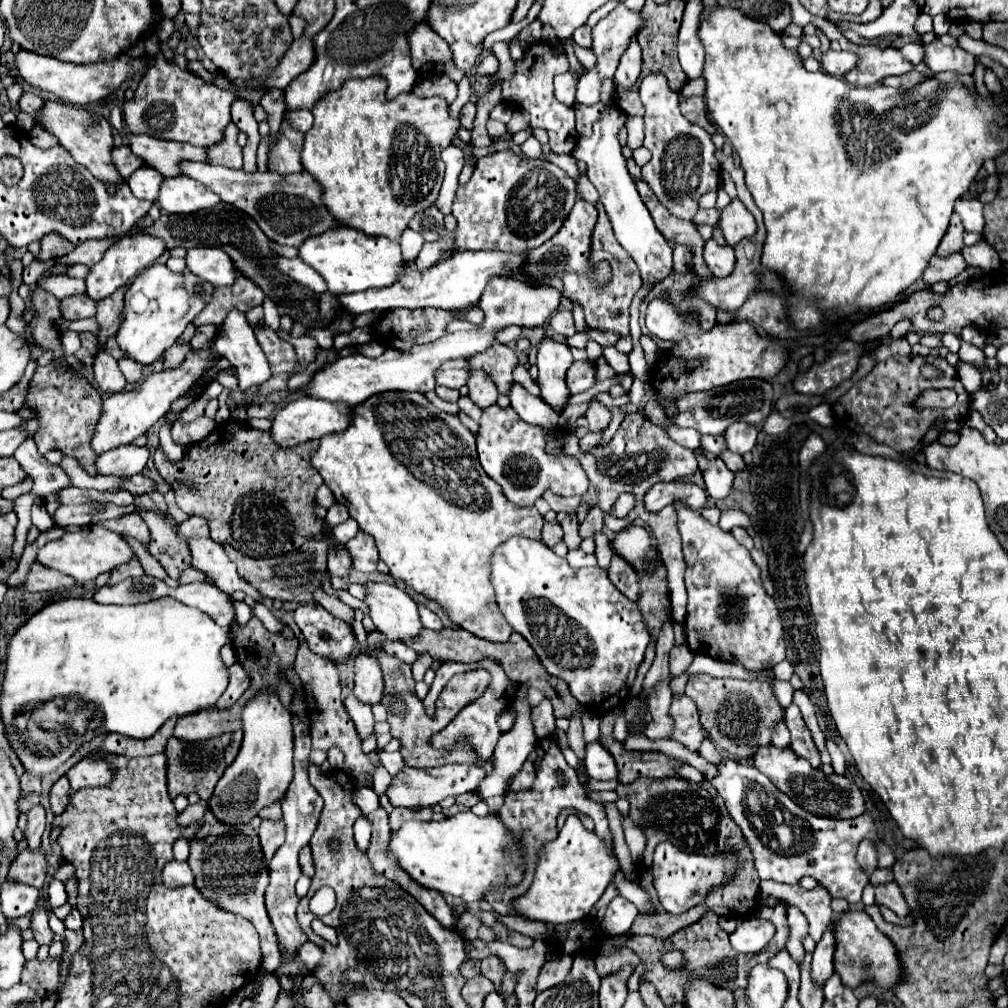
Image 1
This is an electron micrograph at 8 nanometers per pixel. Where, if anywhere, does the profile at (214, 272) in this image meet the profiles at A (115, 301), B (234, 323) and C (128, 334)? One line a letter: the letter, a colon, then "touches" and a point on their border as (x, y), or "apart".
A: apart
B: apart
C: touches (201, 277)

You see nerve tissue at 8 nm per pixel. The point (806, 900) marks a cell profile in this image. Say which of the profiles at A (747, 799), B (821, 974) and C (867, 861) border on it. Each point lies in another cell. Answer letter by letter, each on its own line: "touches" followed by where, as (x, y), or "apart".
A: touches (779, 882)
B: touches (823, 933)
C: apart

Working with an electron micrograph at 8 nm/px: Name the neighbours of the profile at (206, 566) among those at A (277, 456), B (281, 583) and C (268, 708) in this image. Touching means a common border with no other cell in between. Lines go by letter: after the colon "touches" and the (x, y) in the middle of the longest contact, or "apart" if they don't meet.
A: touches (214, 540)
B: touches (239, 573)
C: apart

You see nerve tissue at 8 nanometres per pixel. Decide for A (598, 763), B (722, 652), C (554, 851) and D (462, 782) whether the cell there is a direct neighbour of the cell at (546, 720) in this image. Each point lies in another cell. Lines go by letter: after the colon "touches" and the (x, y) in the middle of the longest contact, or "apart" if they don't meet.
A: apart
B: apart
C: apart
D: apart

